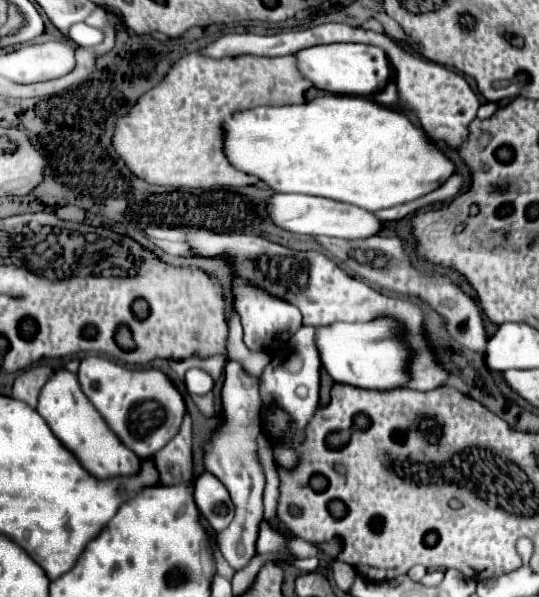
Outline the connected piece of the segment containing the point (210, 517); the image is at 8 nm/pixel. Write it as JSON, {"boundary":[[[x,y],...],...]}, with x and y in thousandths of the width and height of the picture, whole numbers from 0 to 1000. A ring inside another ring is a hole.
{"boundary":[[[384,789],[364,802],[362,841],[395,889],[406,893],[425,883],[432,869],[432,843],[421,819]]]}

